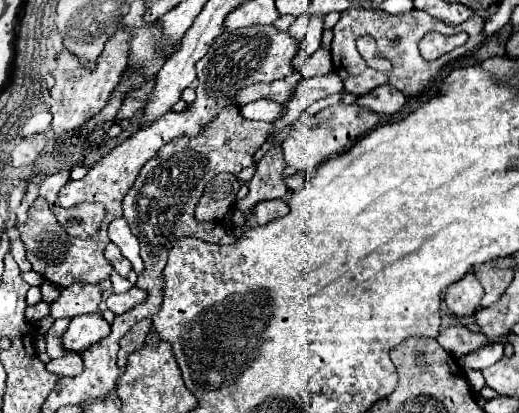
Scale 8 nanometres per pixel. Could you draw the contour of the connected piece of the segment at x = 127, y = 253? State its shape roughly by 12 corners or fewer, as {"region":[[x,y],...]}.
{"region":[[125,218],[109,224],[109,238],[133,264],[137,274],[145,272],[139,256],[139,240]]}

